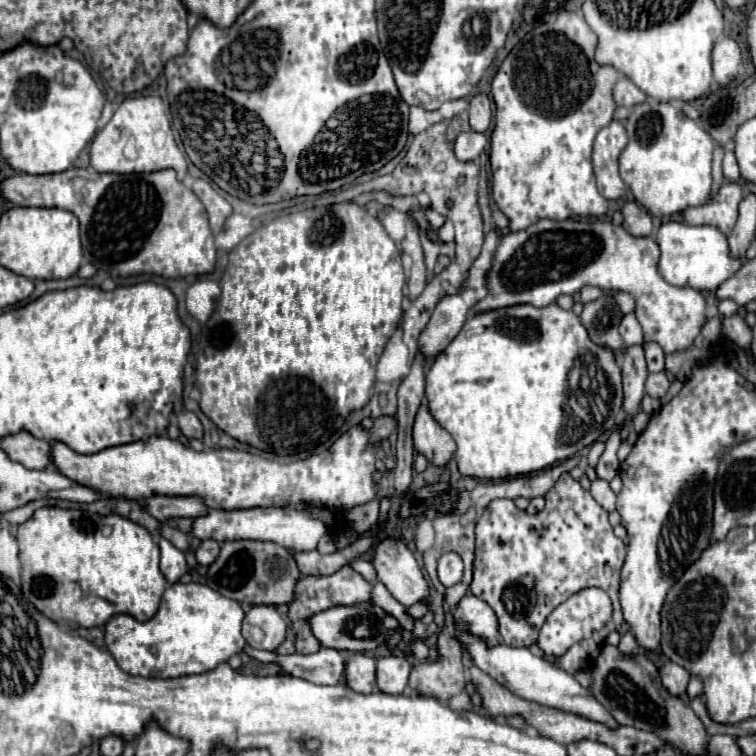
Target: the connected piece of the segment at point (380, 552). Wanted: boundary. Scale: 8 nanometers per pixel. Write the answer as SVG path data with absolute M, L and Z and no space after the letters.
M379 539L371 551L371 563L377 571L377 579L399 603L409 607L413 601L425 601L429 593L427 581L403 539Z

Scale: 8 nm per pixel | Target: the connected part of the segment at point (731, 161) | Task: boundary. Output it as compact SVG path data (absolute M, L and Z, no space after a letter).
M725 151L725 155L723 155L723 175L727 181L739 181L741 179L741 171L739 171L739 165L737 165L733 151Z

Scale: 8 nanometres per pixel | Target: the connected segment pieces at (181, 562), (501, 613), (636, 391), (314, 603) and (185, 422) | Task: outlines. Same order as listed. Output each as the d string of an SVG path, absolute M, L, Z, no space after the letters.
M161 539L159 547L161 547L161 573L165 575L165 579L169 583L179 581L179 577L187 573L185 553L179 551L177 547L173 547L167 539Z
M569 473L545 493L545 509L527 515L517 509L511 499L495 499L489 503L477 523L477 549L471 591L487 601L499 619L499 633L509 647L531 647L547 615L583 587L601 587L613 601L613 619L595 637L573 645L561 657L547 661L567 673L577 673L599 655L607 633L621 627L619 607L619 573L627 555L625 543L615 537L607 519L607 511L585 491Z
M641 345L627 347L621 357L621 373L623 373L623 413L627 419L635 417L641 399L645 395L645 379L647 379L647 365Z
M349 565L341 567L339 571L335 571L333 575L301 575L297 585L295 585L295 593L293 593L293 601L289 603L289 621L291 621L291 631L295 635L295 649L301 655L309 655L309 653L317 653L321 649L319 641L315 639L311 627L309 627L309 619L315 613L327 611L331 607L337 605L357 605L357 603L367 603L371 601L371 593L373 593L375 583L367 581L361 573L353 571Z
M181 411L177 419L179 419L179 429L187 439L203 439L203 425L195 413Z

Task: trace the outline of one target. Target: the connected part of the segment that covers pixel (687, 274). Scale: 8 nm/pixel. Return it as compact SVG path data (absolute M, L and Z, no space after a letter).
M667 221L659 227L657 245L659 245L659 251L661 251L657 269L663 275L663 279L667 283L675 285L675 287L693 287L697 291L715 291L725 279L729 279L741 267L739 259L729 257L727 237L715 227L693 227L693 225L687 225L683 221Z

